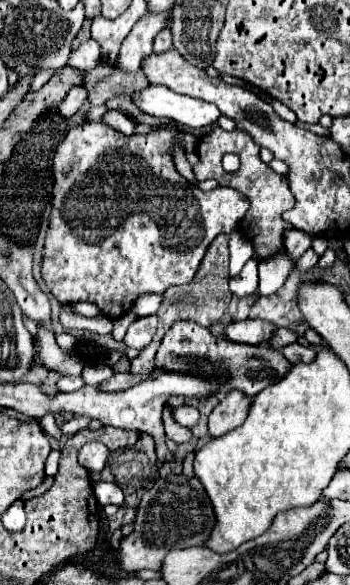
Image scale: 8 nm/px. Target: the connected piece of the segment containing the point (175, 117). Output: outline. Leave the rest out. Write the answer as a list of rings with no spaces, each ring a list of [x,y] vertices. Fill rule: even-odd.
[[[148,84],[140,90],[132,90],[126,98],[144,114],[154,118],[168,118],[184,128],[202,128],[216,124],[220,110],[204,100],[178,94],[166,86]]]

